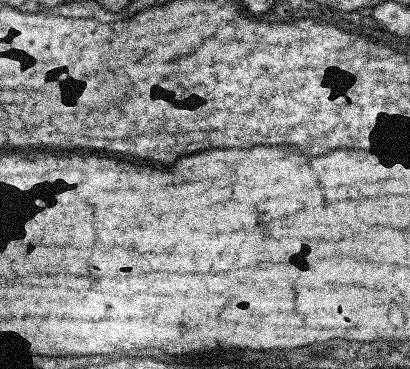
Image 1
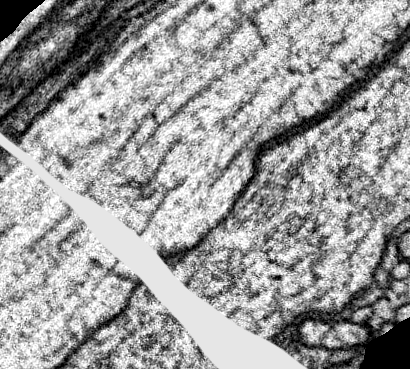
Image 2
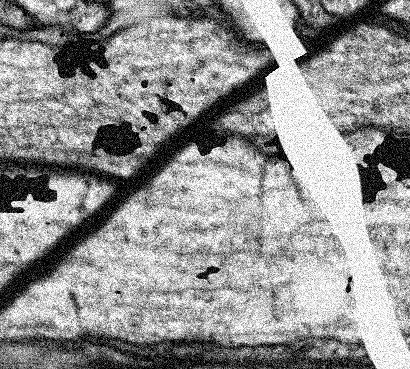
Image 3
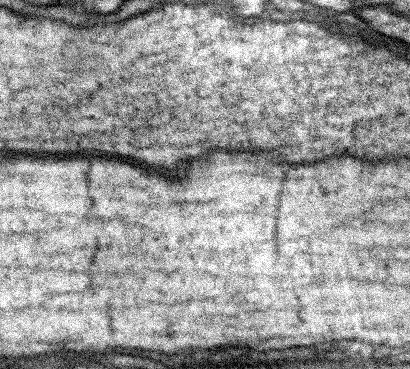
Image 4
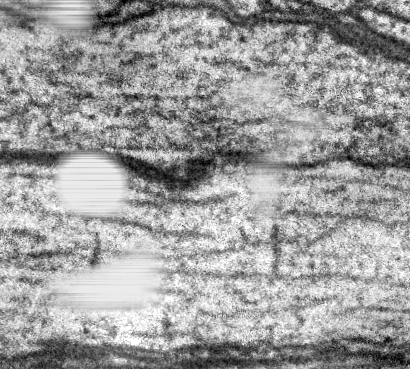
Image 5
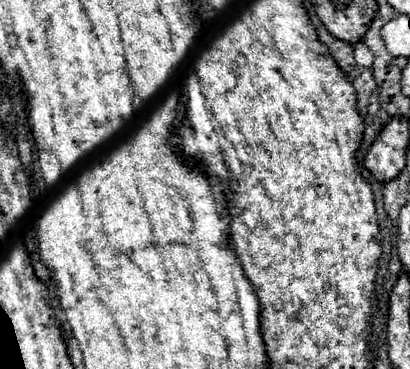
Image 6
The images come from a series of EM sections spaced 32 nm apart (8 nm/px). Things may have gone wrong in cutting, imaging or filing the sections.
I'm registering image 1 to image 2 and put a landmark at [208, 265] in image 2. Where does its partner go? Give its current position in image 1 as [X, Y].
[267, 123]

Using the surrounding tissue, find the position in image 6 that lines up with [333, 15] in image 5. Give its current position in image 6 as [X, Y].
[395, 252]

